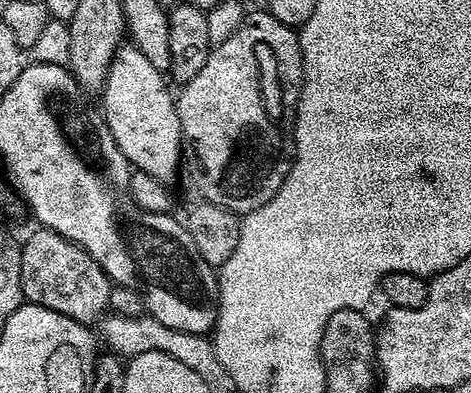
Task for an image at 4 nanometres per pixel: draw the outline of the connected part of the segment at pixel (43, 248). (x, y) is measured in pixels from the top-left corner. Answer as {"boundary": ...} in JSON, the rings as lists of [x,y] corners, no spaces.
{"boundary":[[[44,226],[34,230],[38,231],[32,232],[20,243],[20,285],[23,300],[44,309],[52,309],[56,313],[64,313],[64,317],[72,317],[72,321],[77,323],[97,324],[100,316],[110,306],[112,280],[87,251],[80,249],[80,245],[60,237],[60,233]]]}

